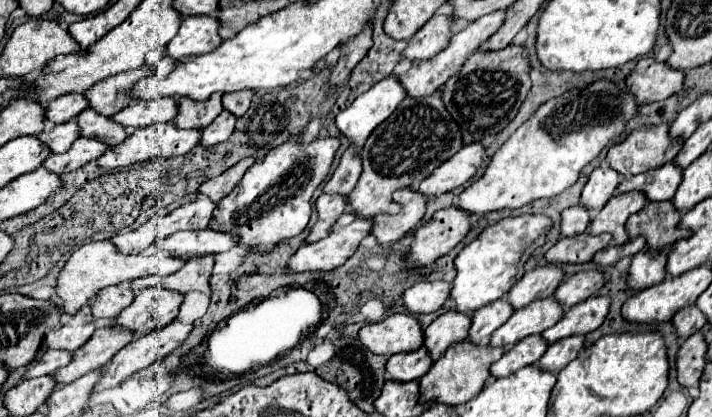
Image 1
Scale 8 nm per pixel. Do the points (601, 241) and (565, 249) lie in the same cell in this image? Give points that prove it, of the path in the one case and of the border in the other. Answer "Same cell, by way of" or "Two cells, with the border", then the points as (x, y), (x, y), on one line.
Same cell, by way of (579, 239)

